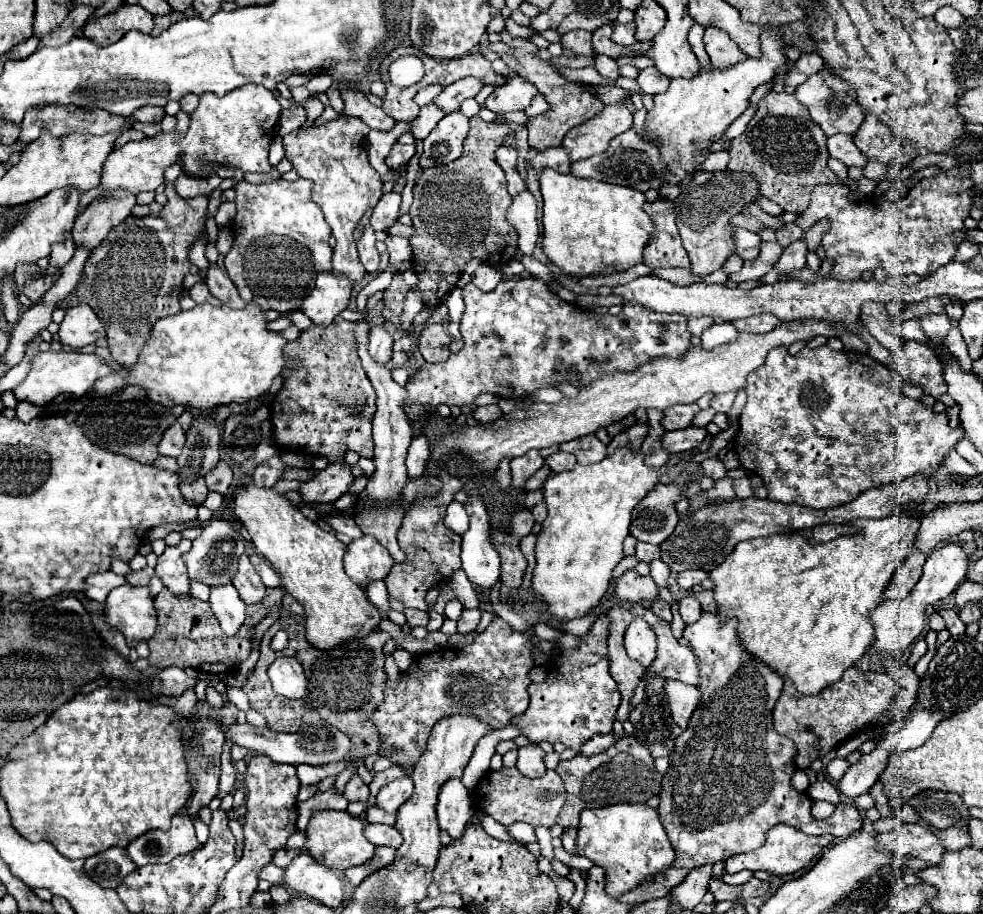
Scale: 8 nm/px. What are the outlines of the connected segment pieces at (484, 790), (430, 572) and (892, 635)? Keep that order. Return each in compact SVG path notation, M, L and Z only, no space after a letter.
M501 768L487 772L473 790L475 802L481 812L495 818L499 824L509 826L513 822L527 822L531 826L553 826L559 810L565 804L565 786L557 772L547 772L541 778L527 778L517 768Z
M443 472L443 492L439 492L435 500L419 500L419 504L415 504L415 508L411 508L403 518L403 526L397 532L397 542L405 552L407 560L403 564L393 566L393 570L385 578L385 584L391 598L399 600L405 608L429 610L429 604L425 600L427 592L433 586L443 584L443 580L447 580L455 570L461 568L461 558L459 558L461 536L451 532L443 524L445 510L453 502L455 492L461 490L461 484L463 484L461 480L457 480L449 472Z
M951 542L947 546L937 548L923 564L923 576L917 582L917 586L909 592L909 596L905 596L899 602L885 600L883 604L879 604L877 608L871 610L871 626L875 630L875 640L873 640L875 652L879 652L883 656L905 654L909 650L909 646L913 644L913 640L917 640L921 636L926 625L925 608L929 604L937 602L937 598L949 596L955 590L951 578L957 578L957 586L959 586L965 580L965 572L967 572L967 554L963 552L959 542Z

